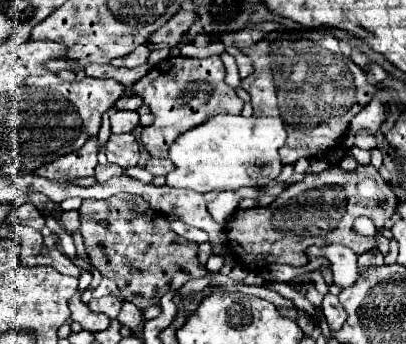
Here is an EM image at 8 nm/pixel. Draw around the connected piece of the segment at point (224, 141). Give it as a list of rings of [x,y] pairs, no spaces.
[[[217,114],[173,142],[168,158],[175,164],[175,172],[167,176],[167,186],[191,188],[195,192],[265,186],[281,172],[277,148],[285,144],[285,138],[287,132],[281,118]]]

